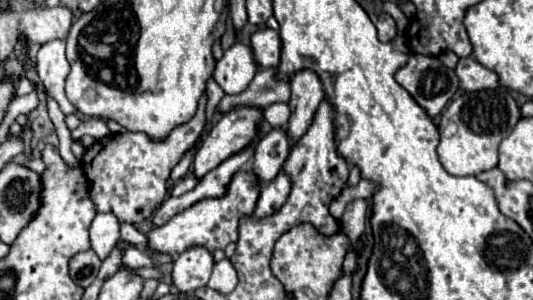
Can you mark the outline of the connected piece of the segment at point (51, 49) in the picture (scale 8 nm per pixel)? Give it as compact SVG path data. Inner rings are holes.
M55 39L55 41L41 45L35 65L37 65L39 77L45 85L45 89L55 97L61 111L65 115L75 113L77 109L65 97L65 77L69 75L69 61L65 57L65 41Z

